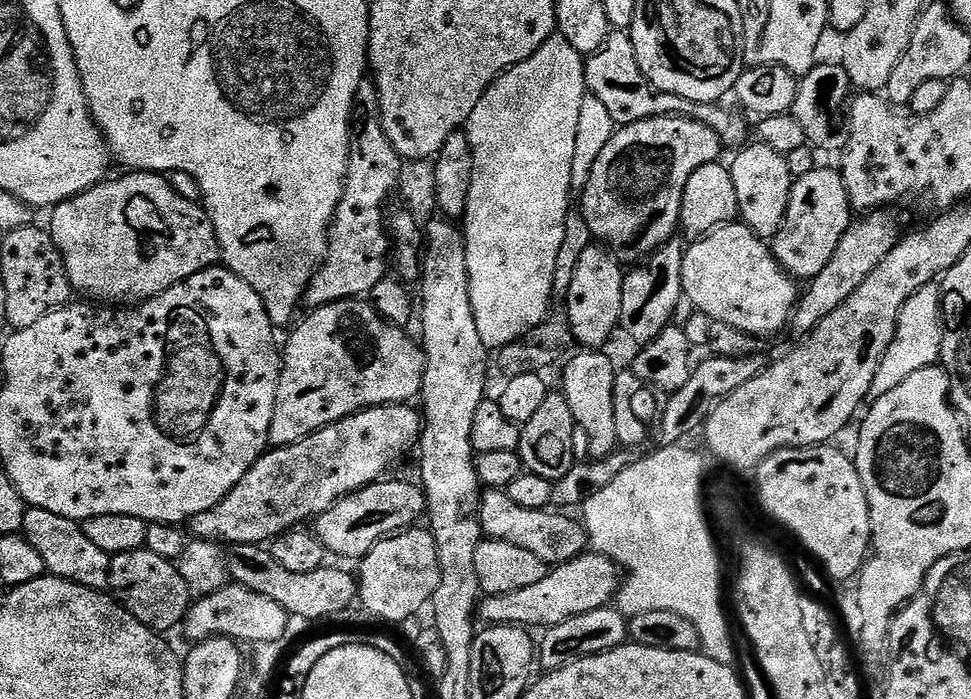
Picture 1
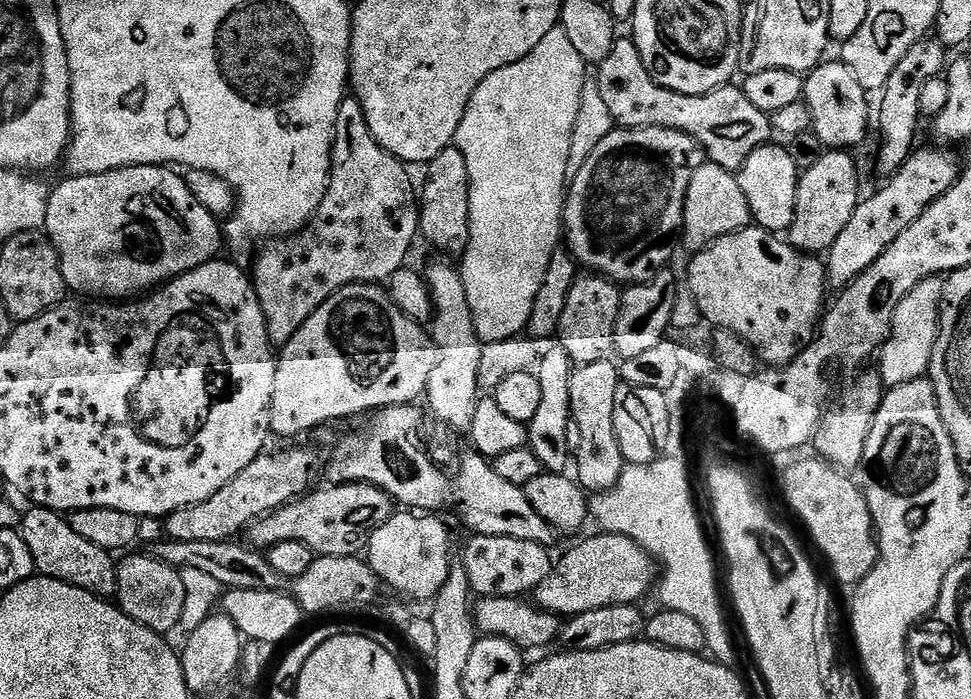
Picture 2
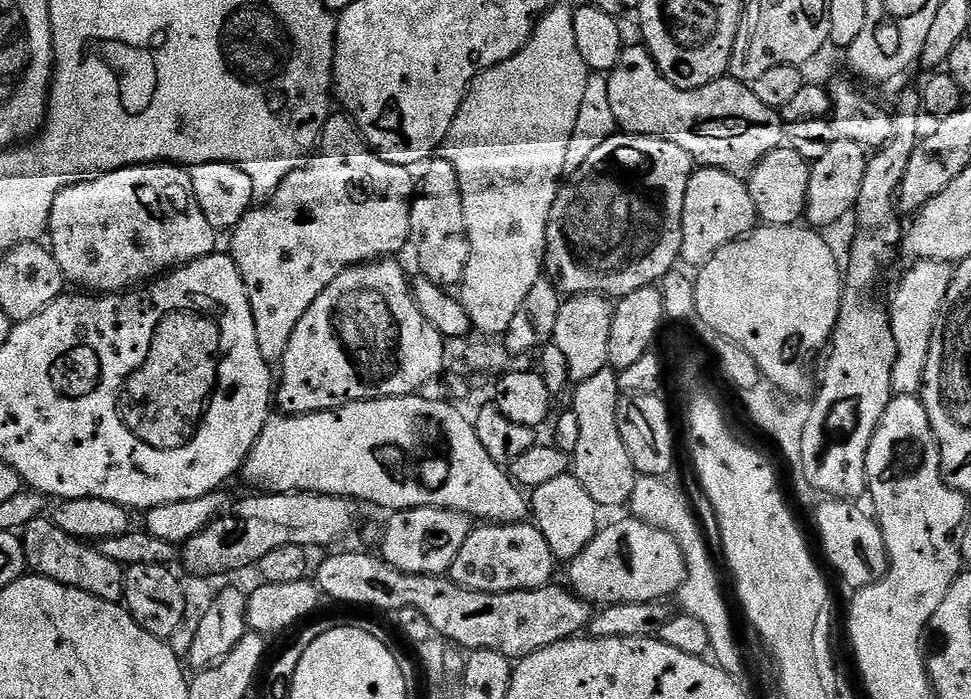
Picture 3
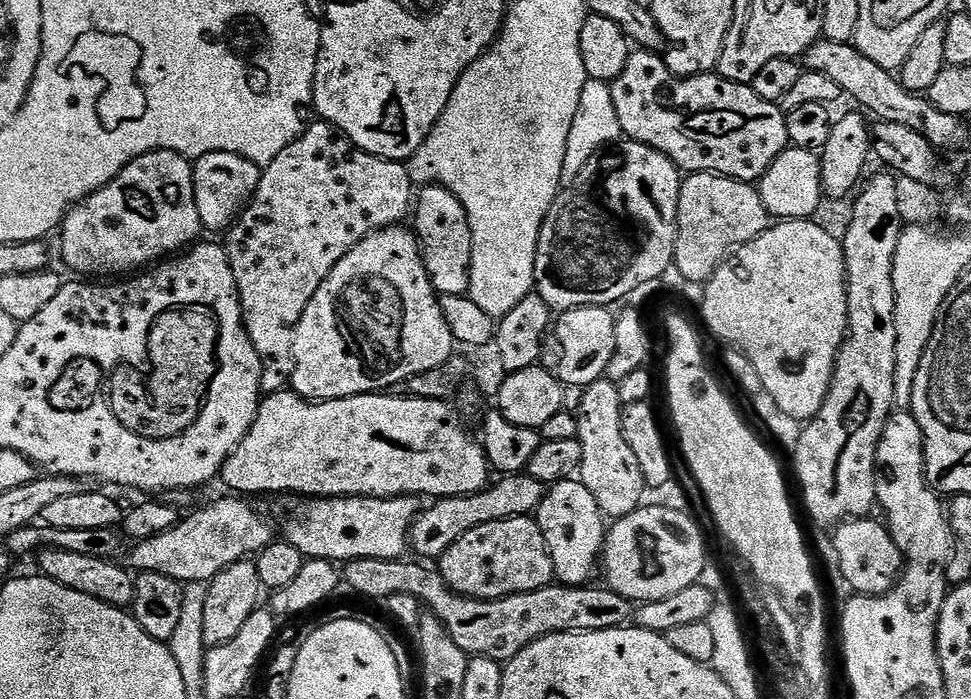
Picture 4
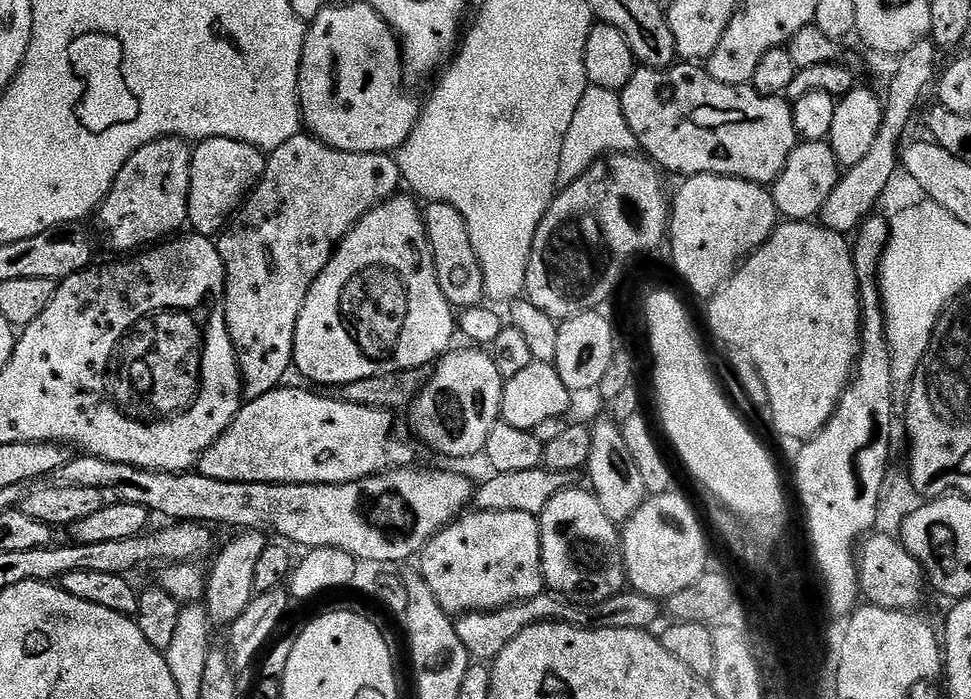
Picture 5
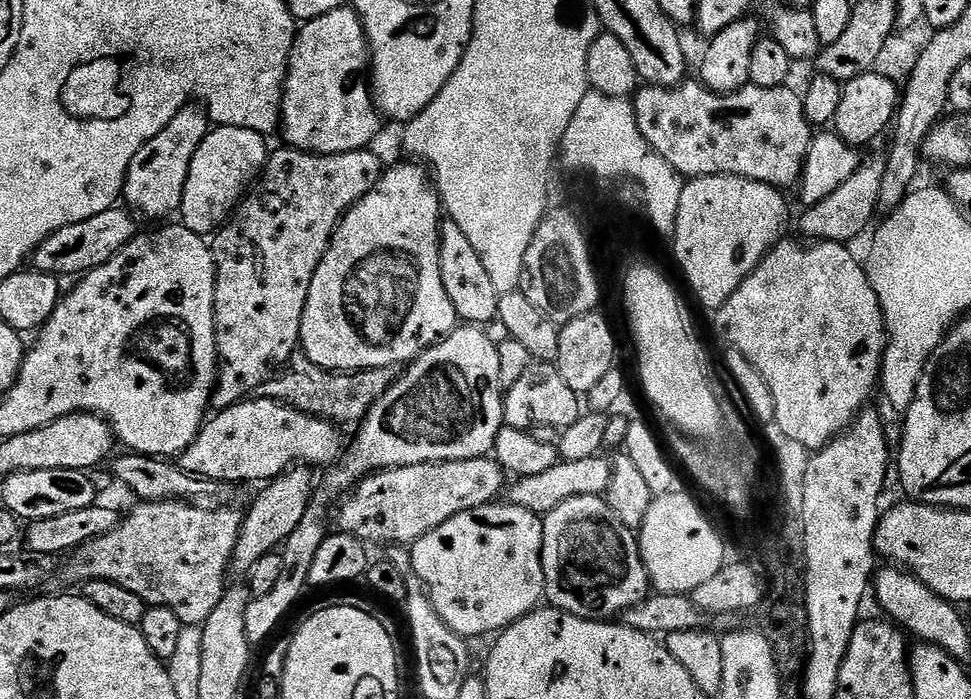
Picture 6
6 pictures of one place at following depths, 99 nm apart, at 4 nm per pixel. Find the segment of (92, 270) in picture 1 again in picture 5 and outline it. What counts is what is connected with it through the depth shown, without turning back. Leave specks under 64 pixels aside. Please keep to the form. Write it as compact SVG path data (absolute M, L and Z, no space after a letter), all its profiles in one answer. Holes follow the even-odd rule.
M163 136L142 146L122 166L122 174L118 174L110 194L98 209L100 228L120 254L132 254L145 246L167 241L188 224L191 173L192 148L174 136Z

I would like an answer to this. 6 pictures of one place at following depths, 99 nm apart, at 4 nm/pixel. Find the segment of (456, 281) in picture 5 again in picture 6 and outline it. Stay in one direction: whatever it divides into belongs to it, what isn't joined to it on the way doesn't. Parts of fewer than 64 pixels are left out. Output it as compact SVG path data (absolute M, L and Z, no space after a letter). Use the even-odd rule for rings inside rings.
M445 219L440 225L440 269L442 270L442 286L446 286L446 294L450 302L454 302L457 317L468 326L487 326L500 315L500 298L502 293L496 289L486 266L482 266L482 258L478 258L478 250L470 246L470 238L462 234L462 229L453 220Z

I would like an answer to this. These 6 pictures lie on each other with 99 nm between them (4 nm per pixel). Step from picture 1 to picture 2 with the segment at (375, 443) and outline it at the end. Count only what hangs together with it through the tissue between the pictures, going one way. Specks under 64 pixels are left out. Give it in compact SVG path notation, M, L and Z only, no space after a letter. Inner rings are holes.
M288 448L285 452L265 451L242 474L234 474L218 494L210 494L206 502L194 502L194 506L182 506L182 510L174 510L169 516L163 517L164 534L169 540L178 542L222 542L223 540L232 540L239 532L247 533L252 525L264 516L278 511L282 506L286 506L291 500L299 500L317 483L316 471L322 468L320 456L316 452L311 452L308 448Z

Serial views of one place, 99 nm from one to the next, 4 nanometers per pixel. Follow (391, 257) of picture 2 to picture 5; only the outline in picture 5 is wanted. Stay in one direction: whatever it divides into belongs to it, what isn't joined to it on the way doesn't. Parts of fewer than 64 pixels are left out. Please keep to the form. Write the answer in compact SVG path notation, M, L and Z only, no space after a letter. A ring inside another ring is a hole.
M301 134L290 138L290 142L278 146L267 157L264 165L264 179L252 189L251 196L248 197L240 211L236 213L234 219L224 229L218 240L220 257L224 263L224 273L228 275L224 283L226 326L230 330L230 338L234 342L234 350L240 363L240 378L244 382L242 396L245 401L262 398L262 394L270 394L275 388L281 387L285 383L284 375L287 374L288 368L290 372L294 364L292 359L294 334L298 326L298 318L302 314L302 306L306 302L306 294L310 294L310 286L314 286L318 274L322 274L322 270L328 265L330 258L336 252L336 247L346 239L350 234L350 230L358 221L379 204L383 204L384 201L397 195L399 188L396 187L401 187L401 184L400 167L396 165L395 159L391 155L383 152L343 152L324 144L311 134Z

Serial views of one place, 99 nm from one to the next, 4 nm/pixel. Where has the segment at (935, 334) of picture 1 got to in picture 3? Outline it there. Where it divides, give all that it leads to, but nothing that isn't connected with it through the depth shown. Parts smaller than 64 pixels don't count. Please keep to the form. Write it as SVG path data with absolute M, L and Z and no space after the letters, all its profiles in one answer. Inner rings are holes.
M918 260L911 265L912 269L900 280L896 288L896 297L890 303L890 315L892 329L894 330L894 342L896 343L896 361L894 362L894 374L892 375L892 391L898 396L915 396L923 389L924 371L926 370L926 358L930 354L930 342L936 320L940 316L940 307L946 298L946 290L950 290L953 265L934 262L933 260Z

